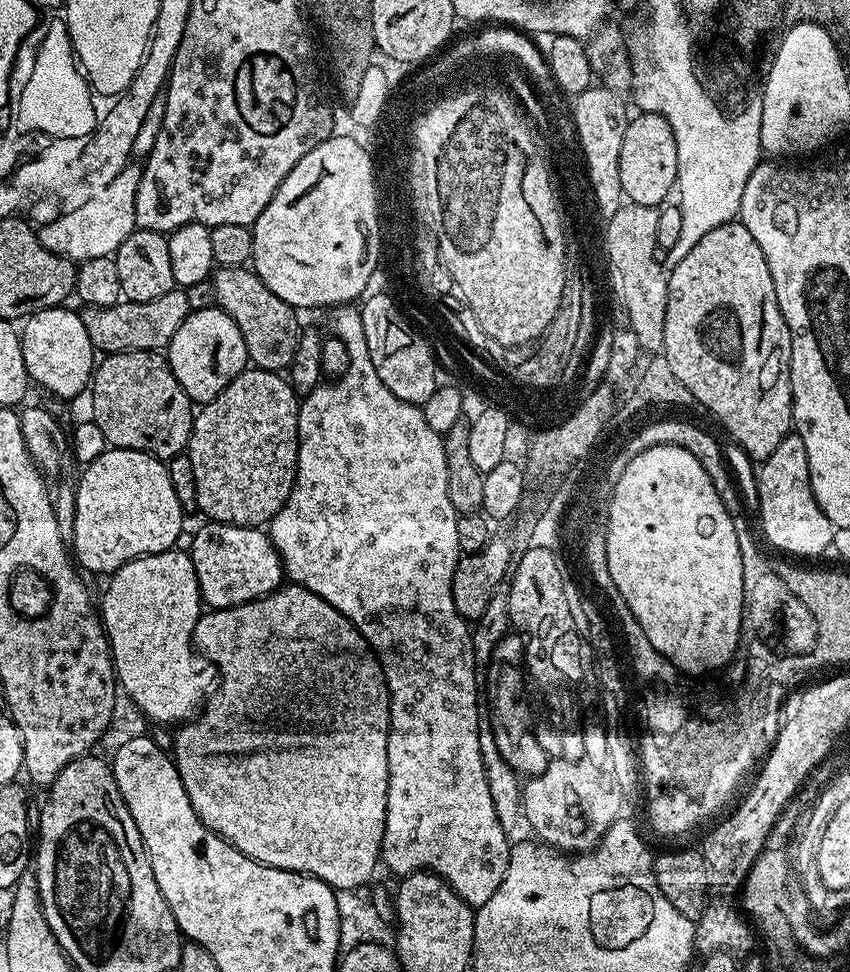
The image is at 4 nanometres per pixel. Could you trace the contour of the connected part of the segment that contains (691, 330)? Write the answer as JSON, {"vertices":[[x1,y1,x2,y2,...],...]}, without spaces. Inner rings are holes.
{"vertices":[[733,222,710,230,678,266,670,269,662,355,695,403,701,404,755,462,770,458,778,442,793,431,790,326,782,318,762,246,754,242,744,224]]}

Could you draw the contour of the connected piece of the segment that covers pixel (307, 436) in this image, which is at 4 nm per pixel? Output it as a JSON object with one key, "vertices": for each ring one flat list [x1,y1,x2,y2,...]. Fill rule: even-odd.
{"vertices":[[339,305,333,311,332,329,333,335,345,343,346,350,349,351,350,364,344,375,333,381,330,386,321,384,315,388,308,396,303,397,299,406,298,412,298,436,299,450,298,462,296,463,296,477,294,478,294,486,290,490,290,498,286,498,286,502,282,506,282,510,278,510,278,514,272,517,267,525,266,531,268,537,272,540,272,545,276,547,276,552,280,556,280,562,284,566,284,575,293,584,300,584,306,590,310,590,314,594,318,594,318,598,322,598,326,602,330,602,330,606,334,606,334,610,338,610,345,618,351,622,359,632,364,635,364,641,372,647,376,653,376,659,380,662,380,668,384,671,384,681,388,684,388,719,390,727,388,729,388,797,386,798,386,822,384,823,384,833,382,834,382,846,380,847,380,858,383,867,388,867,390,871,396,875,396,878,403,878,411,874,411,872,432,872,435,876,441,876,446,883,451,886,460,897,473,906,479,906,490,902,491,895,494,890,498,890,498,886,502,886,502,882,506,878,506,866,508,865,508,853,510,851,509,833,502,828,502,824,498,820,498,815,495,814,494,801,490,798,490,787,487,785,486,770,483,766,482,751,479,749,479,730,478,727,482,721,480,708,476,705,476,675,478,669,475,664,474,654,472,653,472,633,469,625,466,623,463,616,456,613,454,606,454,598,452,597,452,575,456,569,456,564,462,555,458,546,458,513,454,510,454,506,450,506,450,493,446,490,446,450,444,449,443,435,434,430,430,430,430,426,424,417,423,407,411,404,405,400,400,400,394,394,390,394,390,390,386,390,386,384,382,382,378,376,378,372,374,367,374,362,371,361,370,350,367,349,366,332,363,329,362,318,359,309,355,305]]}

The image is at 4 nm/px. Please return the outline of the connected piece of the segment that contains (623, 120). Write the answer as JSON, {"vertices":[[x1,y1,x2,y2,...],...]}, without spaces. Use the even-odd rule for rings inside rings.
{"vertices":[[603,86,588,88,582,95,575,97,576,118,574,114,574,136,578,148,584,151,584,164,588,167,588,180,592,183,592,196,600,207,601,217,607,218,620,208,625,199,622,182,618,178,618,158,622,154,622,138,630,112,624,109,621,93]]}

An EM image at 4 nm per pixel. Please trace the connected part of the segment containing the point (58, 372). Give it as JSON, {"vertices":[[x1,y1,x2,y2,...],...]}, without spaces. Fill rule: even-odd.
{"vertices":[[59,306,33,313,23,321,20,345,29,381,33,385,41,384,46,393,71,402,83,388,85,391,89,387,94,375,94,349,79,311,71,312,68,306]]}

